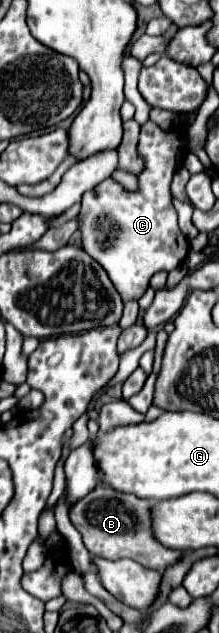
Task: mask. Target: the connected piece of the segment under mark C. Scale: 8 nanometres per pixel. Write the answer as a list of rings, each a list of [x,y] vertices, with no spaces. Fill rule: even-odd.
[[[147,121],[141,127],[137,151],[145,159],[145,167],[137,175],[139,189],[127,191],[109,177],[91,191],[85,191],[79,213],[81,247],[107,271],[123,303],[141,299],[153,273],[179,267],[189,253],[187,237],[177,227],[177,211],[169,191],[173,173],[189,151],[189,135],[179,129],[165,131],[157,123]],[[105,225],[113,225],[117,231],[102,231]]]

